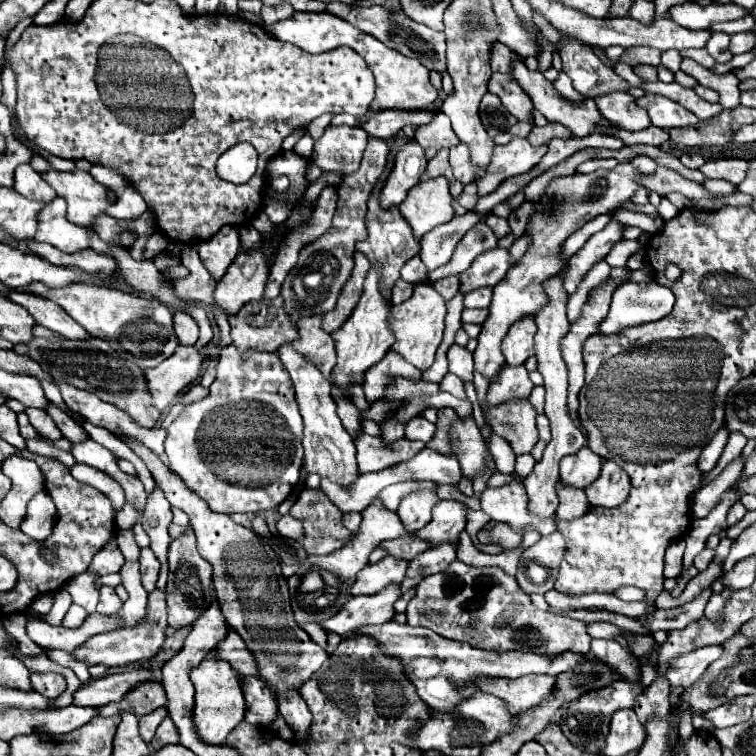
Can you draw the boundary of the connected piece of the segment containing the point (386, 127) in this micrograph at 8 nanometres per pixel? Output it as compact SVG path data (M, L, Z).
M379 109L369 111L367 121L361 125L371 137L377 139L389 139L395 133L399 133L405 125L419 127L423 123L431 121L431 111L401 111L401 109Z

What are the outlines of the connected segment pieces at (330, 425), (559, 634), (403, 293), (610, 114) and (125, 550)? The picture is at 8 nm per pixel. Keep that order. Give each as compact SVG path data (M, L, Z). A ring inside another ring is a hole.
M291 343L281 345L277 355L291 375L291 381L295 387L295 399L297 399L297 405L299 405L299 411L301 411L301 417L305 423L303 475L317 471L319 475L325 475L339 485L351 485L351 481L357 477L355 445L351 441L353 437L347 433L347 429L343 429L343 423L337 415L337 403L331 397L331 383L323 377L319 367L315 363L311 363L305 355L295 351Z
M453 561L445 573L425 577L415 587L415 597L407 605L407 623L427 627L441 637L465 641L479 649L491 651L533 651L559 655L563 651L589 653L591 637L583 621L551 615L533 607L531 599L517 581L499 567L469 567ZM525 645L525 647L523 647Z
M397 279L393 289L391 289L391 304L399 305L403 303L407 297L411 297L411 293L413 293L413 285L405 283L403 279Z
M609 93L603 97L595 97L601 115L619 129L625 131L643 131L651 125L647 113L635 105L635 99L629 93Z
M127 529L127 531L119 531L117 545L119 545L121 553L125 555L125 559L133 559L133 561L137 561L137 557L139 557L139 551L141 551L141 549L137 547L137 543L135 543L135 539L133 539L131 529Z

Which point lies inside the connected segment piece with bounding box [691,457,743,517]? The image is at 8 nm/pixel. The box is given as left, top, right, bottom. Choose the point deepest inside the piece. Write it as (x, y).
(704, 500)

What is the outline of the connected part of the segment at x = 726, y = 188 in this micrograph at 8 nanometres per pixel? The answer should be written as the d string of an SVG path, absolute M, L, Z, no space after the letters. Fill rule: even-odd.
M705 179L703 183L711 193L715 195L731 195L737 191L737 187L733 183L727 183L727 181L713 181L713 179Z

